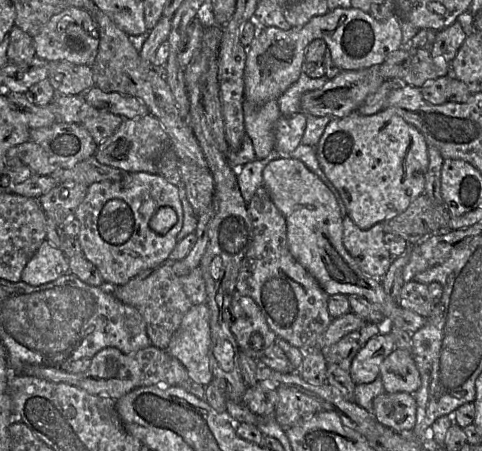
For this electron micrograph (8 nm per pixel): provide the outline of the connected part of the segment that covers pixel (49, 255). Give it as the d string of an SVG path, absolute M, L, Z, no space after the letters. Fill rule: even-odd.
M44 240L24 267L21 281L37 286L52 282L69 273L68 259L61 249Z

